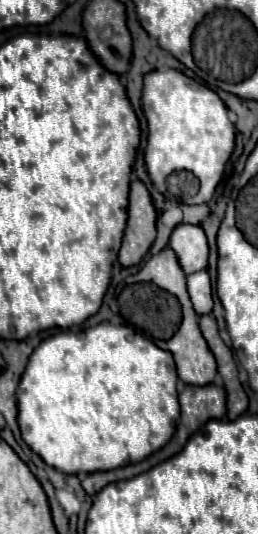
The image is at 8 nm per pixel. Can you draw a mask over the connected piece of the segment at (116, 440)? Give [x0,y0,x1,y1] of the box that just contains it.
[18,323,180,473]

